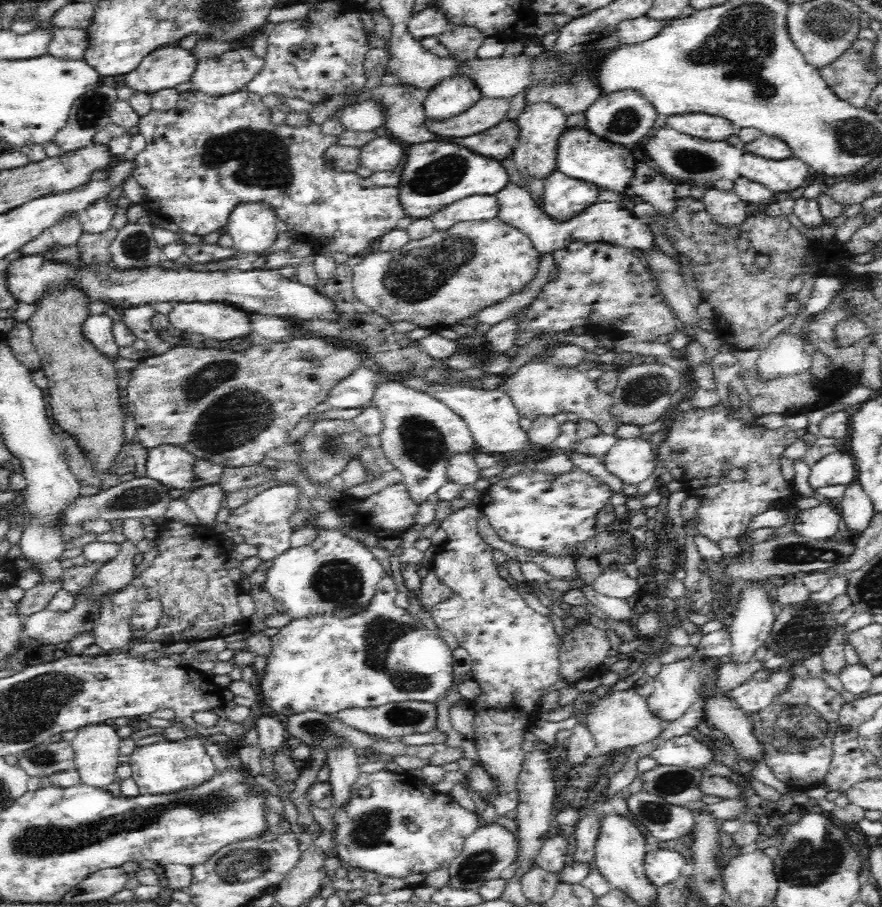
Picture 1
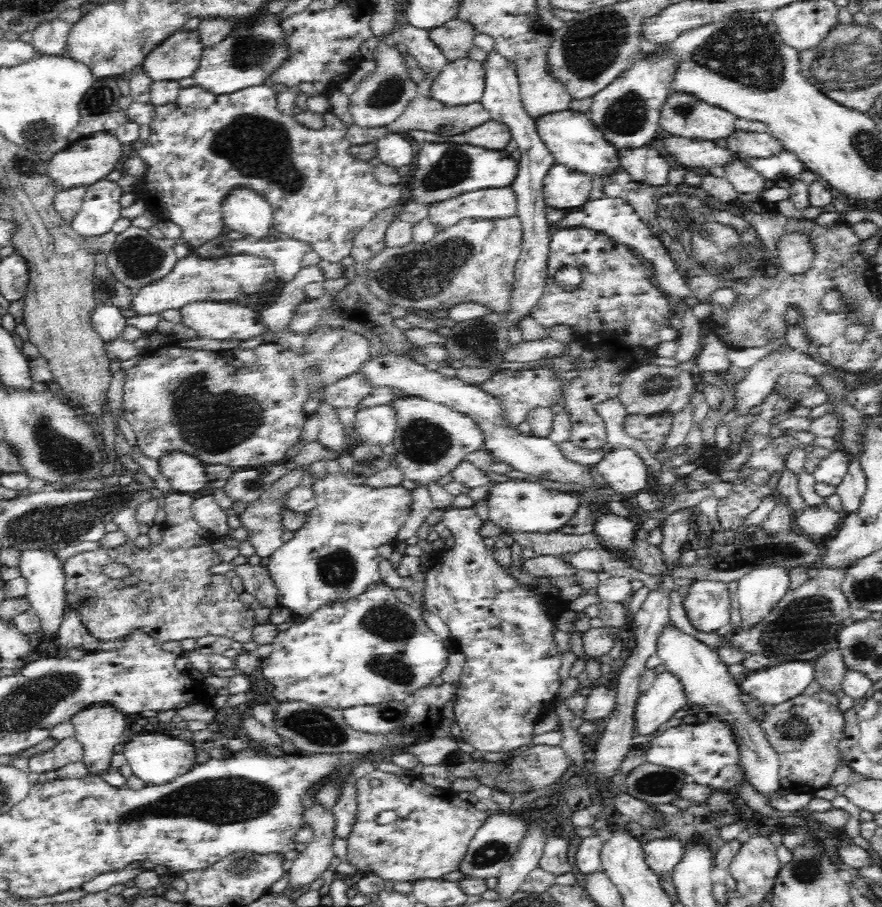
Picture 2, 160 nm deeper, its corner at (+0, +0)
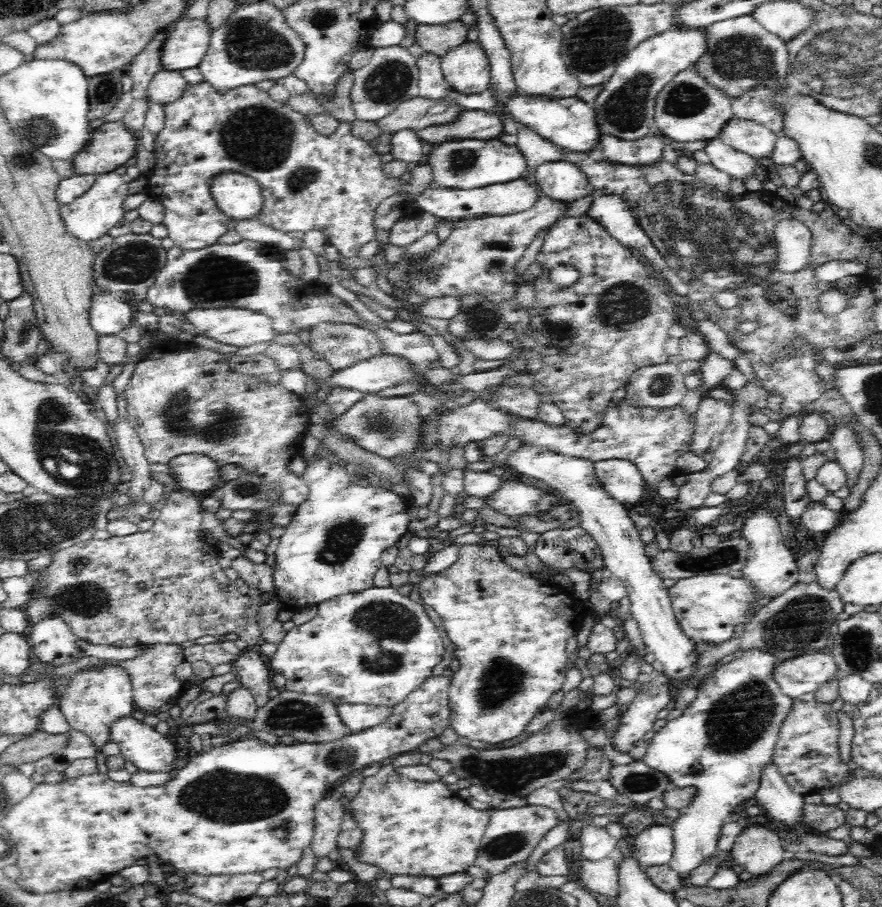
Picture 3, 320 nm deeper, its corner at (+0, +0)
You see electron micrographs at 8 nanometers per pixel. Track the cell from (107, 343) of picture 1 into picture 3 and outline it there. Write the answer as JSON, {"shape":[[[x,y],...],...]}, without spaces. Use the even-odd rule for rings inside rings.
{"shape":[[[96,293],[91,301],[89,318],[93,330],[100,337],[104,337],[118,335],[118,332],[124,330],[126,326],[134,324],[132,313],[119,293],[117,295]]]}

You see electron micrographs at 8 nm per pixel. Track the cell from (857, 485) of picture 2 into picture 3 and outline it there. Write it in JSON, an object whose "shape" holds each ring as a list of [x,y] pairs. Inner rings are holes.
{"shape":[[[844,423],[836,425],[828,437],[828,442],[835,451],[836,462],[844,469],[846,475],[844,485],[850,489],[858,484],[865,459],[856,437],[858,437],[856,432],[849,424]]]}

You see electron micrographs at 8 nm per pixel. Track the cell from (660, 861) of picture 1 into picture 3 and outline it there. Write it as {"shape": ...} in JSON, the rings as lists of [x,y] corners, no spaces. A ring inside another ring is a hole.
{"shape":[[[652,826],[646,828],[635,840],[634,857],[646,868],[668,864],[674,854],[672,827]]]}

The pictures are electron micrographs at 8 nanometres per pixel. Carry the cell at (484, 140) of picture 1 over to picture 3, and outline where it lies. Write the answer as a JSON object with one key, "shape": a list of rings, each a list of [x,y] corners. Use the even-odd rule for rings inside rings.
{"shape":[[[468,110],[458,122],[448,126],[430,126],[416,132],[424,142],[436,145],[441,142],[462,140],[499,140],[504,124],[498,114],[484,110]]]}

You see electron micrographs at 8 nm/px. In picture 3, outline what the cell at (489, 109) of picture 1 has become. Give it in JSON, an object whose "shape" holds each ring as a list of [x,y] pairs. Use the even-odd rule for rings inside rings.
{"shape":[[[450,96],[435,99],[417,97],[402,102],[398,108],[378,120],[376,124],[382,133],[395,133],[400,130],[419,131],[430,126],[448,126],[460,120],[466,108],[456,104]]]}

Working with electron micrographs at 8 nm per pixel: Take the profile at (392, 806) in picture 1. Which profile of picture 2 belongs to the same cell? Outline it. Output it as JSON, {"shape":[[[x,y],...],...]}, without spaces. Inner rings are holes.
{"shape":[[[378,770],[362,776],[357,783],[357,812],[352,832],[348,834],[347,860],[362,873],[373,872],[394,882],[414,881],[424,879],[440,879],[443,875],[457,870],[467,851],[468,843],[474,834],[484,825],[490,812],[477,810],[473,799],[460,800],[458,793],[453,789],[434,788],[428,786],[415,774],[399,776],[398,774],[382,773]],[[392,810],[398,818],[390,824],[382,826],[376,822],[381,812]]]}

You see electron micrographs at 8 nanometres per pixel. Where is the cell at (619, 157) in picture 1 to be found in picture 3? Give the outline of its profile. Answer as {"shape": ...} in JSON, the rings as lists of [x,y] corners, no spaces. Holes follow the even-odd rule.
{"shape":[[[518,92],[504,106],[518,123],[522,122],[534,133],[539,134],[541,138],[551,142],[555,148],[560,148],[559,150],[590,154],[600,146],[603,132],[598,126],[593,105],[586,104],[575,96],[553,100],[550,98],[531,98]]]}

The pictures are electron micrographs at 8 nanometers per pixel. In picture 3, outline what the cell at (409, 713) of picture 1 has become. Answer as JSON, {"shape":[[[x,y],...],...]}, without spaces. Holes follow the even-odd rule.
{"shape":[[[338,704],[338,712],[344,724],[353,733],[360,734],[360,732],[366,732],[374,726],[384,724],[392,714],[392,707],[386,705]]]}

